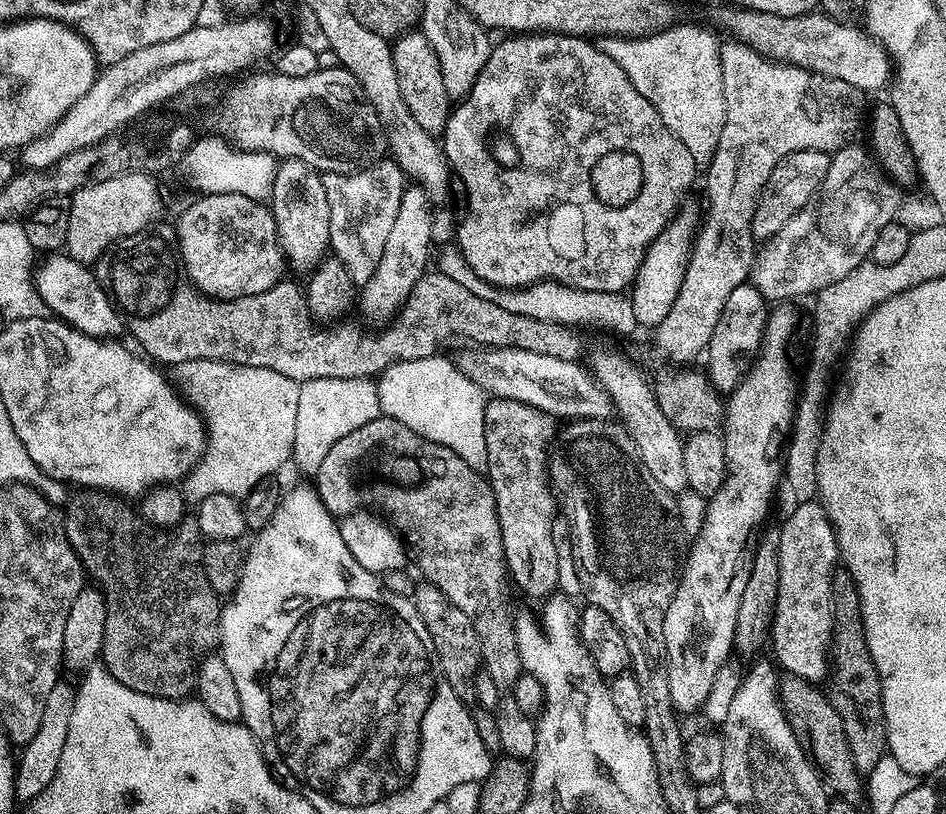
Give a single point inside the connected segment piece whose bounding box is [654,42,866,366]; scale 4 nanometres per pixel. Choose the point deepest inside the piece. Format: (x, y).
(773, 110)

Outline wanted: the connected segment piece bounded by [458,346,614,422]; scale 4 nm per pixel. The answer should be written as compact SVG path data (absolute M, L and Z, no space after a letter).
M485 348L475 349L476 356L464 356L458 360L459 367L489 397L498 400L513 400L534 406L542 410L548 416L561 418L565 416L568 422L583 422L586 420L606 420L613 415L612 400L604 391L604 387L596 381L595 376L560 376L562 361L558 358L550 358L550 354L530 354L530 350L518 350L517 348Z

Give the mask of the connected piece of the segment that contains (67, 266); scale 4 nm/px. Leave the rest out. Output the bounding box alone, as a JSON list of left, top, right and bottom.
[35,254,126,338]

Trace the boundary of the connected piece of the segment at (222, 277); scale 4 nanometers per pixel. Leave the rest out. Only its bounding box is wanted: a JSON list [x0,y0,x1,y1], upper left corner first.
[174,194,285,300]

